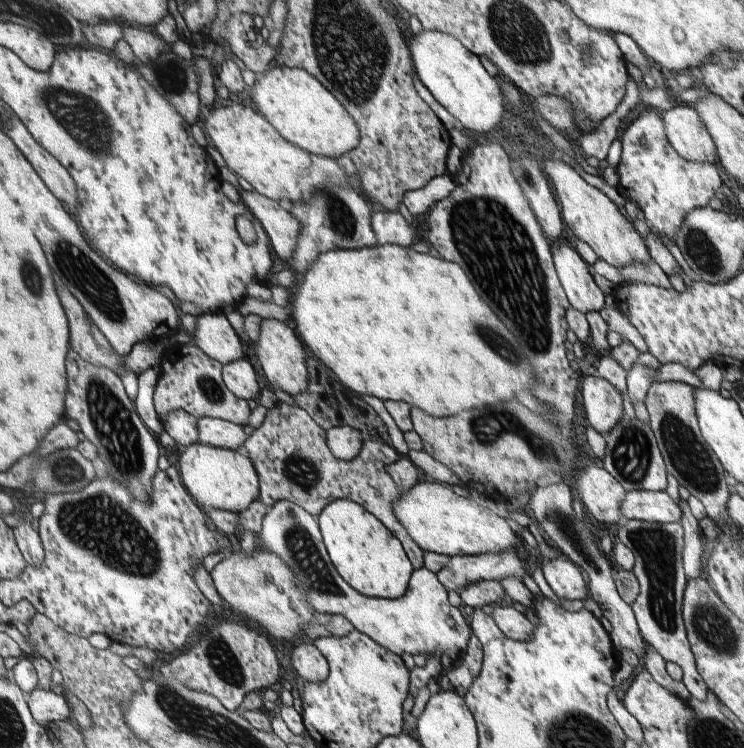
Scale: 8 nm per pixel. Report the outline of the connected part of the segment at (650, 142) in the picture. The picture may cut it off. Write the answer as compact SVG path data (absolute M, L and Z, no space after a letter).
M651 107L636 118L620 138L621 161L615 168L619 174L617 190L642 209L645 222L657 237L674 241L677 230L689 212L708 207L713 196L721 196L723 181L710 163L687 161L674 150L663 126L660 109Z

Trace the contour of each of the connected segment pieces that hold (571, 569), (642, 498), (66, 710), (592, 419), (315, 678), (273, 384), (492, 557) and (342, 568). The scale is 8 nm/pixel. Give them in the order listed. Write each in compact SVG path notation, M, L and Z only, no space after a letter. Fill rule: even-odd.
M558 553L555 558L546 560L541 569L546 582L560 599L584 601L589 597L589 590L579 566L564 554Z
M627 491L621 504L622 519L649 523L678 523L682 516L679 504L666 491Z
M36 688L27 699L34 718L44 728L54 721L66 721L72 717L68 701L60 690Z
M602 377L581 378L580 395L583 396L586 420L589 426L603 435L617 426L624 416L622 393Z
M312 642L294 645L291 663L304 682L321 683L328 678L329 661L324 653Z
M264 319L258 343L253 342L253 347L251 357L258 363L258 367L263 372L269 388L283 390L295 397L302 394L309 387L308 370L306 370L306 347L300 344L300 340L296 338L296 334L294 334L294 330L290 326L286 326L282 322L276 322L275 319Z
M516 551L452 557L447 566L437 572L441 583L457 593L472 583L500 581L508 576L523 580L526 575Z
M338 499L321 512L318 522L337 571L354 590L380 599L397 599L406 594L414 572L412 564L398 538L376 516L352 499Z

